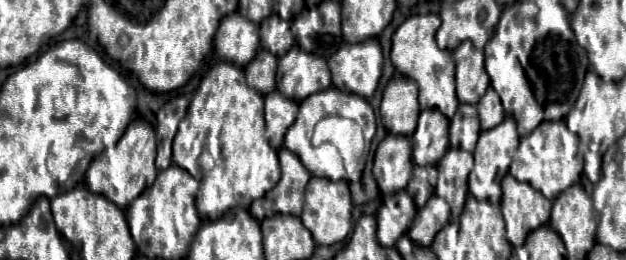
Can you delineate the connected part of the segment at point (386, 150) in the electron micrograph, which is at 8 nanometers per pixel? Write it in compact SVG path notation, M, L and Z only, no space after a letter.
M385 136L375 152L373 176L383 196L403 190L413 172L411 140L407 136Z

